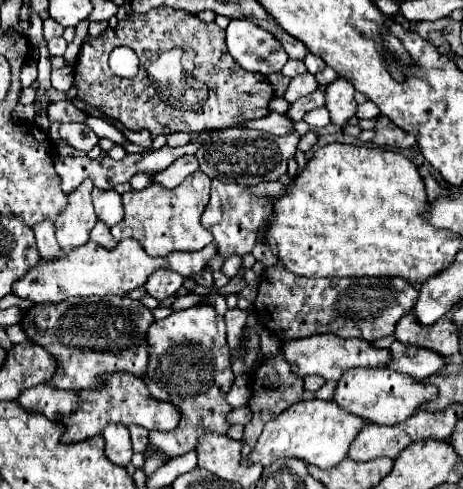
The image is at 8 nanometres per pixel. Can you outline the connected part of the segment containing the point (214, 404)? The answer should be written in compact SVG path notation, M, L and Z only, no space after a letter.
M194 305L170 313L162 321L154 321L148 329L148 371L142 375L150 395L158 401L172 401L180 409L182 419L176 429L168 433L150 431L150 443L158 449L156 453L166 453L170 457L184 455L196 447L196 439L202 433L226 435L230 405L226 403L226 393L234 383L234 373L230 369L230 349L226 343L226 325L212 305Z

